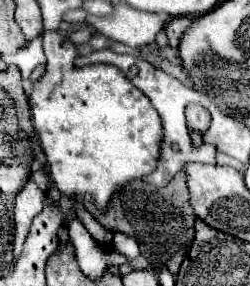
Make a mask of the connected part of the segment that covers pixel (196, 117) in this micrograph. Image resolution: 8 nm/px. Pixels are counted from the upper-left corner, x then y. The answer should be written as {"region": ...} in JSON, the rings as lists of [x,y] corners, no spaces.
{"region":[[[193,103],[193,105],[189,105],[189,107],[185,109],[185,115],[187,115],[187,125],[189,125],[191,129],[201,131],[201,133],[205,133],[205,131],[209,129],[211,117],[209,117],[209,111],[207,111],[205,107]]]}

